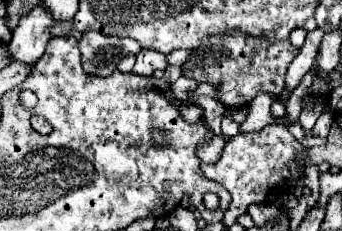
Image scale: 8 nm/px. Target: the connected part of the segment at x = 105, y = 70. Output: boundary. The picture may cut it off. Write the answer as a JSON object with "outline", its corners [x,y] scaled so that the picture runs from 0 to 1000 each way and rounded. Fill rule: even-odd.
{"outline":[[[246,139],[234,173],[240,225],[240,294],[251,294],[257,329],[322,329],[357,242],[404,242],[415,199],[404,173],[345,165],[345,156],[304,156],[292,139]]]}

